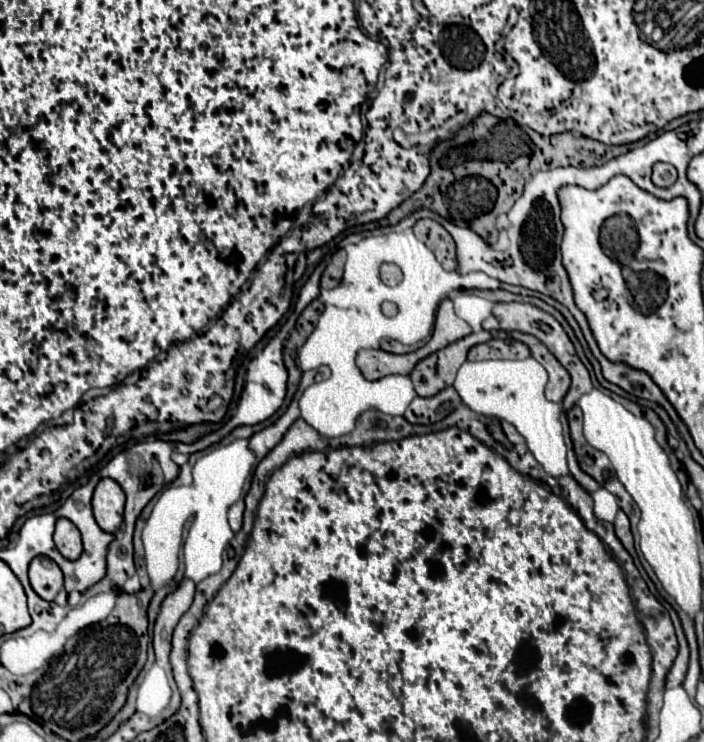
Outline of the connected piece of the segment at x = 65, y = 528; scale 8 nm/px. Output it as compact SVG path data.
M58 518L56 532L54 532L54 542L56 542L58 552L68 560L76 560L82 554L80 532L68 518Z

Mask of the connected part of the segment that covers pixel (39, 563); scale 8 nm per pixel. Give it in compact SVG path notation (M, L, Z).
M36 556L32 562L30 562L30 568L28 568L28 574L30 574L30 584L34 588L34 592L44 598L44 600L54 600L58 590L62 588L62 570L58 568L58 564L48 558L48 556Z

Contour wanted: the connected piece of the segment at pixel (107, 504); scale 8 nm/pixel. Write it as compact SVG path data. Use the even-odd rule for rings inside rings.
M102 478L92 496L94 518L106 532L114 532L124 514L124 490L112 478Z

